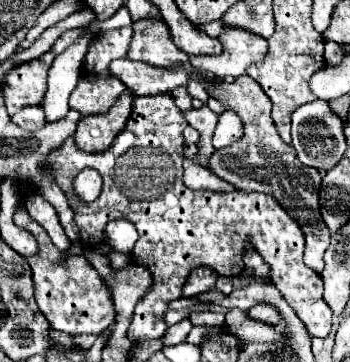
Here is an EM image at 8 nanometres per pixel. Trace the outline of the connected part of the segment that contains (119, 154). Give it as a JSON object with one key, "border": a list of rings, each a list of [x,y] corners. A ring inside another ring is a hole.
{"border":[[[170,94],[132,96],[132,114],[128,118],[128,124],[116,136],[116,140],[112,142],[112,146],[106,152],[87,154],[74,144],[72,138],[68,138],[62,144],[62,148],[54,150],[54,154],[50,154],[50,158],[48,158],[48,164],[56,176],[58,186],[68,194],[68,200],[72,202],[74,220],[80,228],[82,244],[86,244],[90,248],[98,246],[104,240],[104,228],[110,220],[118,220],[118,218],[130,220],[138,230],[138,242],[134,246],[132,262],[150,270],[152,286],[136,304],[134,318],[128,328],[128,338],[152,340],[158,334],[164,334],[164,330],[168,328],[164,322],[164,314],[168,310],[168,304],[182,296],[182,284],[186,282],[186,276],[190,274],[192,268],[210,266],[214,272],[218,272],[222,276],[240,274],[244,268],[244,262],[240,256],[242,256],[246,242],[250,242],[264,256],[264,260],[270,264],[270,268],[272,268],[270,282],[282,292],[284,300],[294,308],[298,318],[308,328],[310,336],[326,338],[330,332],[334,314],[322,298],[322,278],[302,262],[304,234],[302,234],[300,226],[286,214],[284,208],[280,208],[280,204],[274,198],[270,198],[266,194],[254,194],[254,192],[246,194],[240,190],[234,190],[234,192],[202,192],[202,190],[198,190],[198,192],[194,192],[194,190],[186,188],[182,182],[182,158],[184,158],[182,156],[182,150],[184,150],[182,130],[186,128],[186,124],[188,122],[186,122],[184,114],[178,112],[178,106],[174,104],[174,98]],[[84,168],[94,168],[104,178],[102,192],[94,202],[82,202],[80,198],[76,198],[76,192],[72,186],[74,178]]]}

